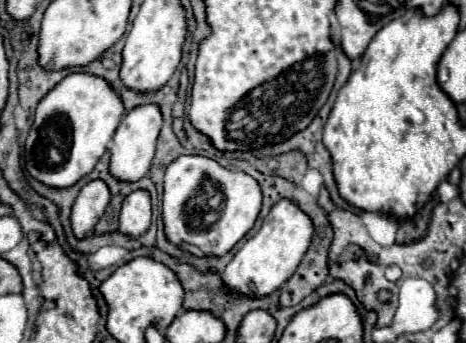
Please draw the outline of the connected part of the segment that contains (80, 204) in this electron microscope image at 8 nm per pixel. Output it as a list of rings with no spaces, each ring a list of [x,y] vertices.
[[[93,180],[81,188],[69,216],[75,238],[83,240],[93,232],[93,226],[105,212],[109,200],[111,200],[111,194],[103,180]]]

